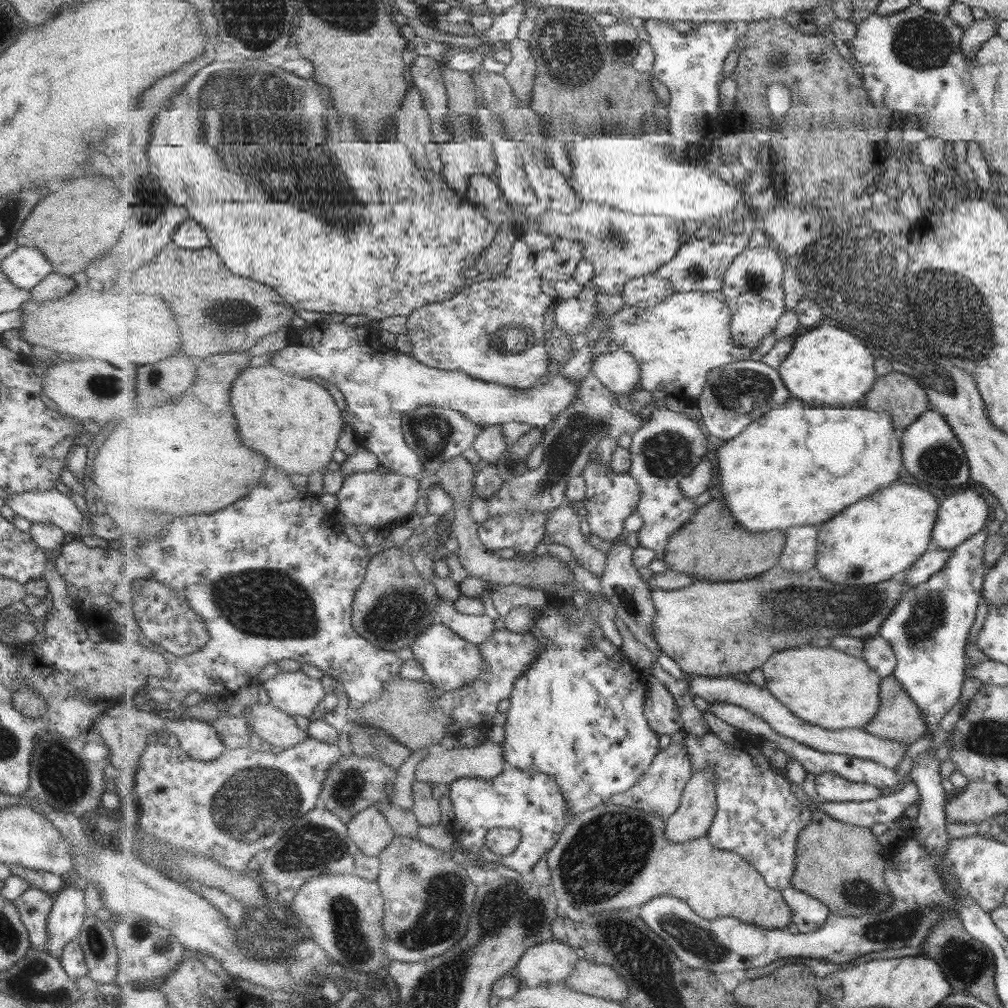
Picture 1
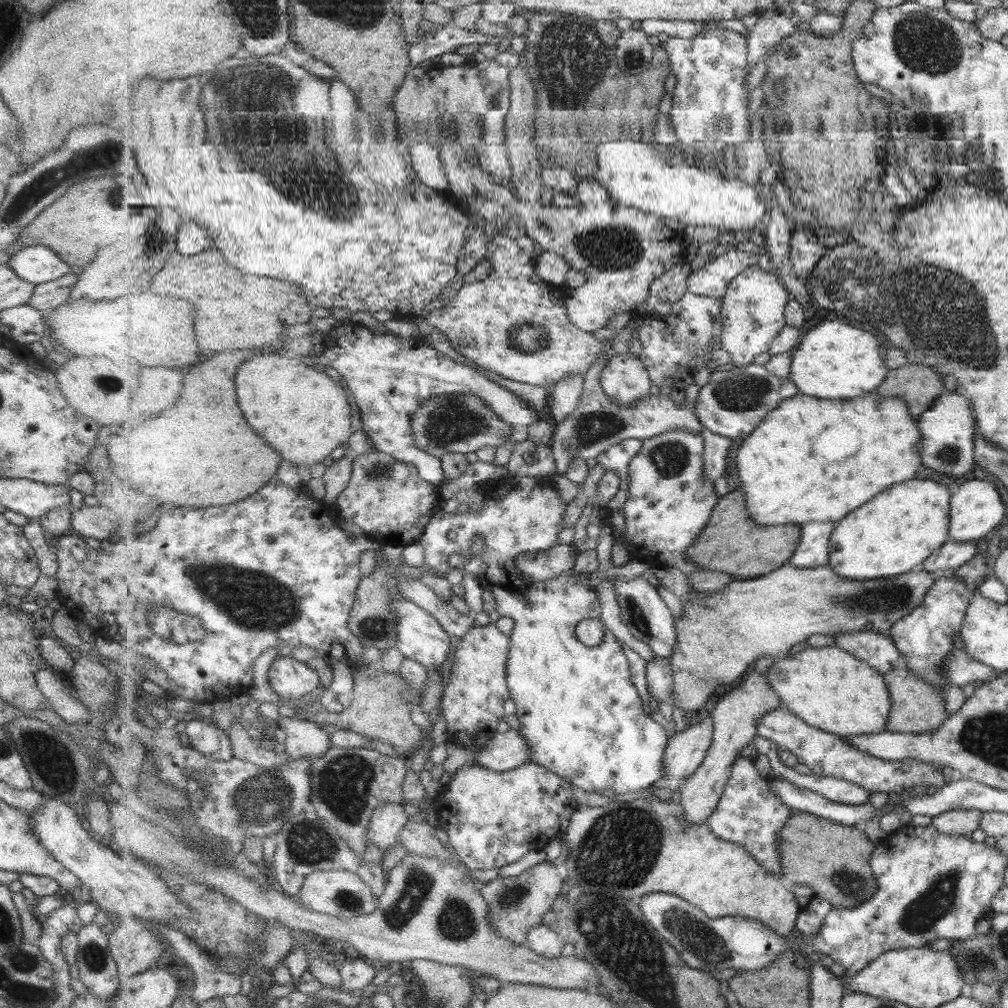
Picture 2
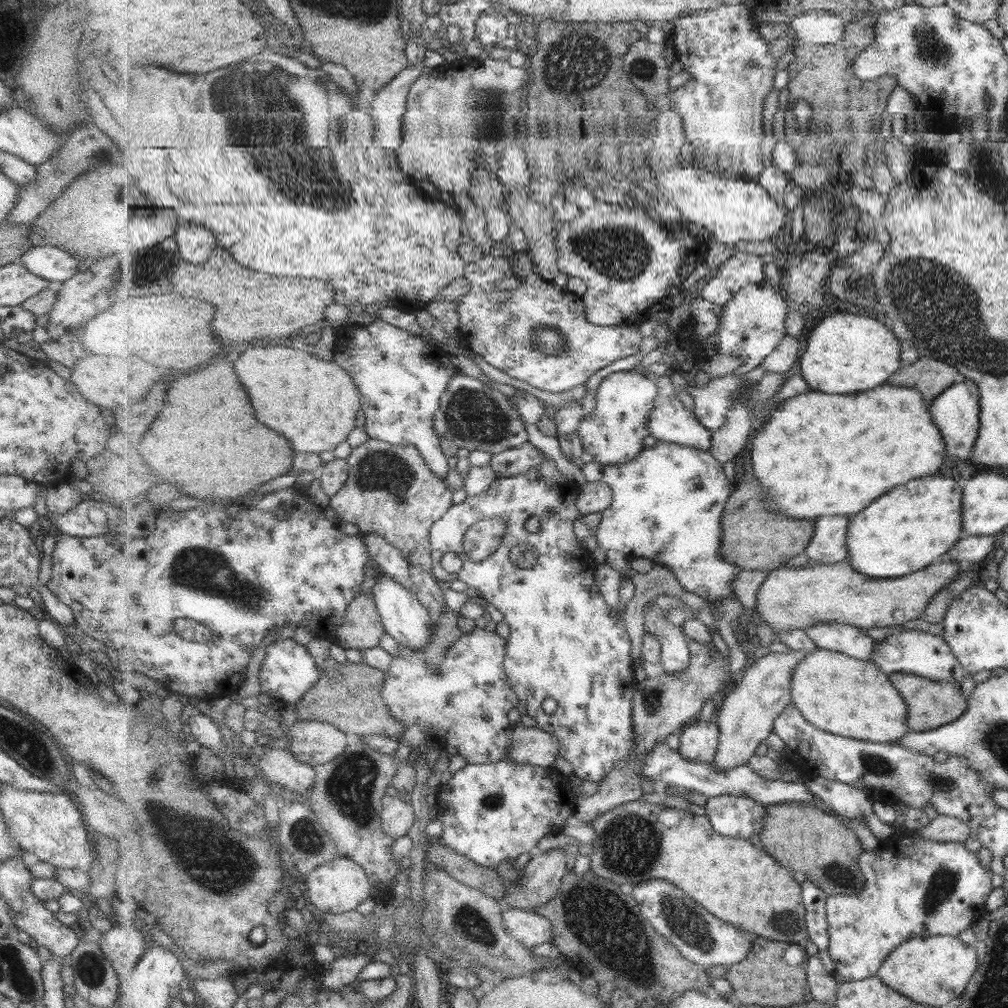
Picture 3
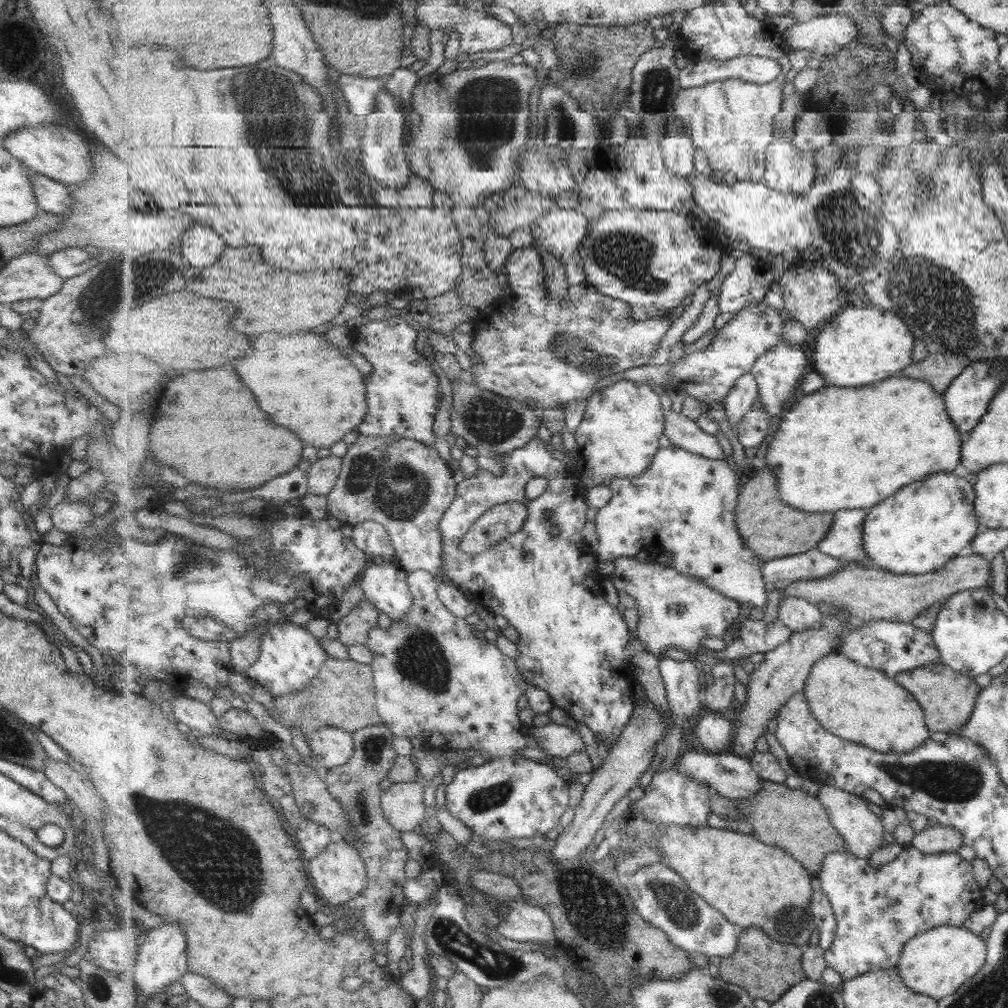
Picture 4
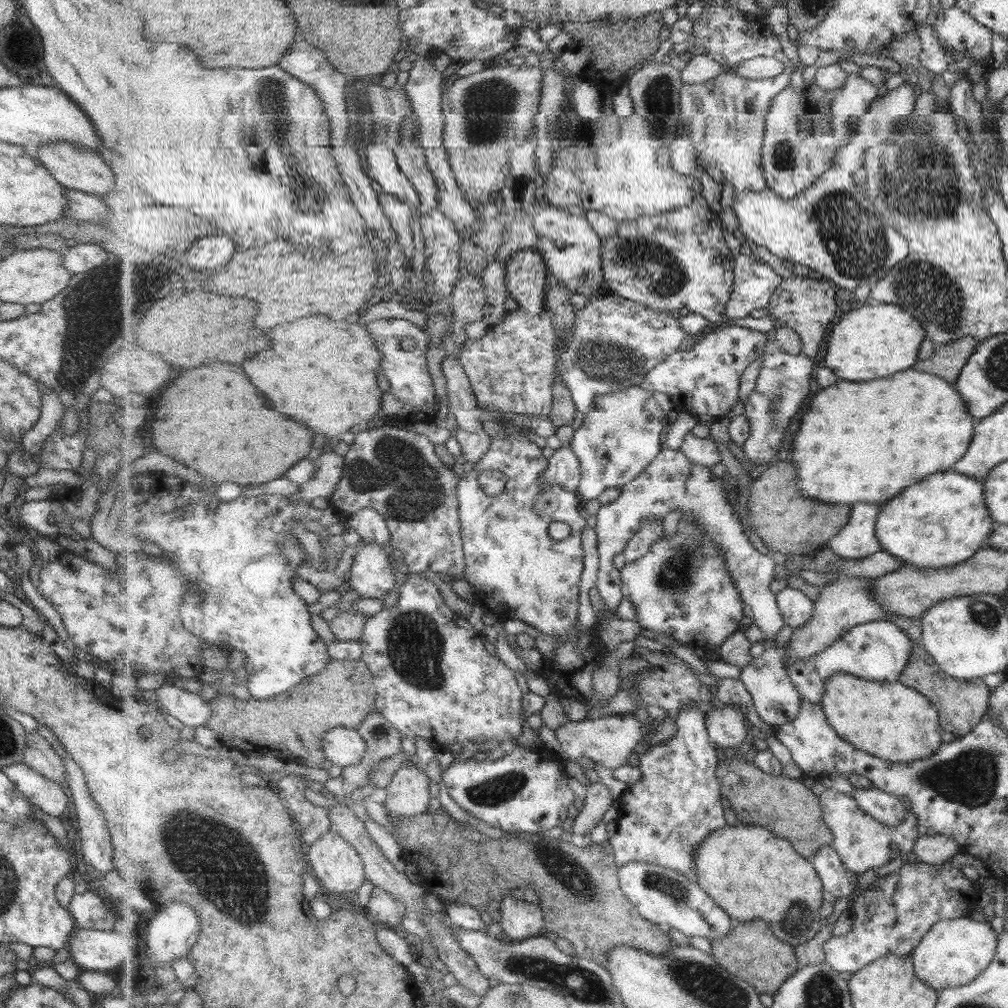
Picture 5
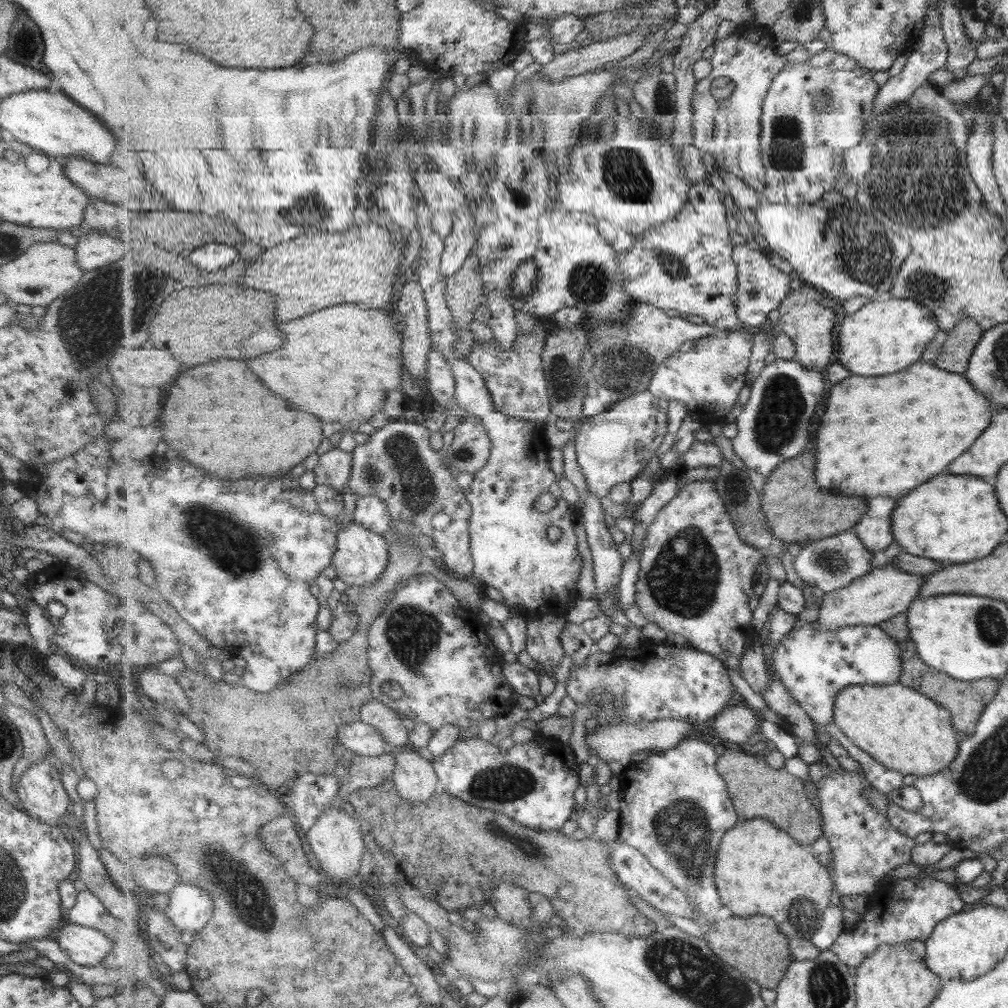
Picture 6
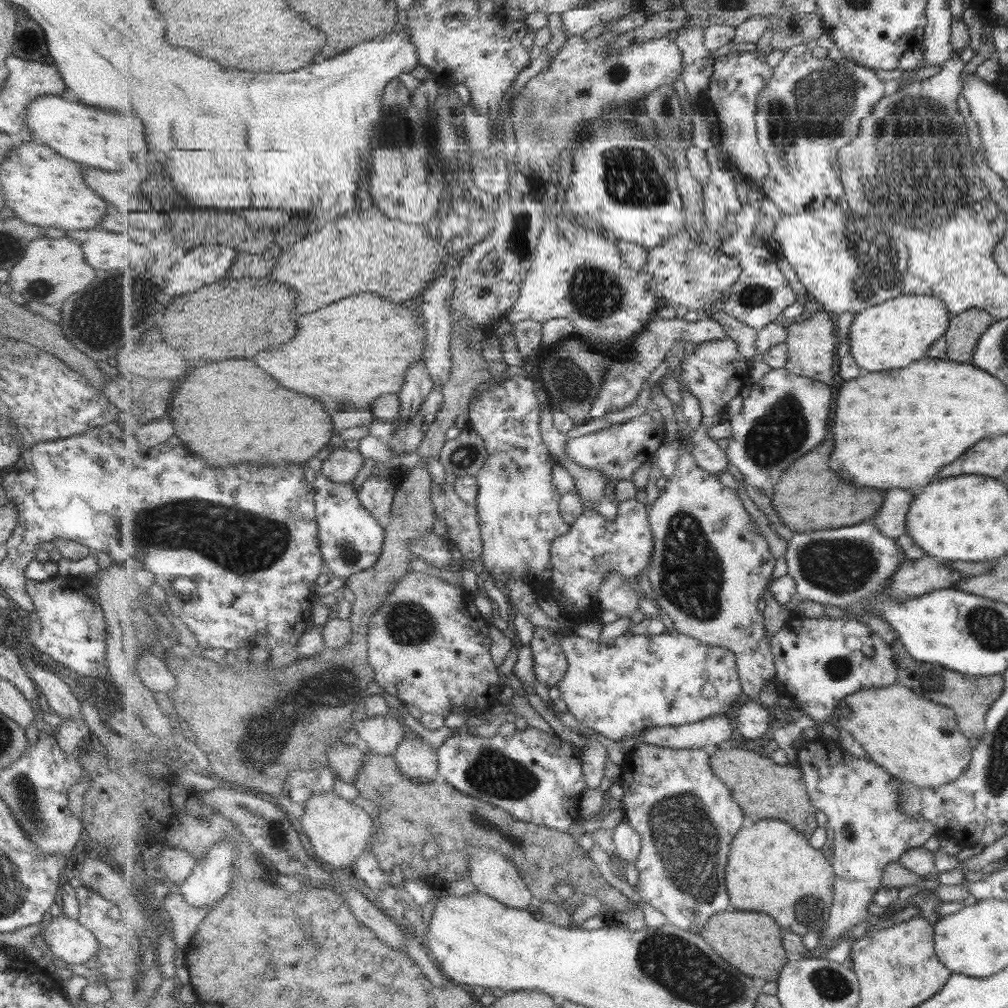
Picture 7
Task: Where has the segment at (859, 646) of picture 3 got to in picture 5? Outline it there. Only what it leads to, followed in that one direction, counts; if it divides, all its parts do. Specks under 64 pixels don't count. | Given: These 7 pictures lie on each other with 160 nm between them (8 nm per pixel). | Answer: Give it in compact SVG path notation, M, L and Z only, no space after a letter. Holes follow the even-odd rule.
M786 587L776 595L785 624L791 628L803 626L813 618L815 601L808 598L801 590Z

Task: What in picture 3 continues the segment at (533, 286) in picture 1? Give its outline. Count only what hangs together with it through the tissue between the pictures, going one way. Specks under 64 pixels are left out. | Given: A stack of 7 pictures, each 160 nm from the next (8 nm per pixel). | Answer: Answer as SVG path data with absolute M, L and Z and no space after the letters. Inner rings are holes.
M492 253L477 262L467 264L465 276L469 279L469 282L471 282L472 287L471 290L469 290L469 292L460 300L460 303L455 309L459 318L458 330L459 336L461 337L460 347L469 348L474 353L480 354L487 363L500 369L508 376L516 378L517 380L523 380L523 382L527 382L535 388L543 390L543 392L553 392L553 394L567 392L567 390L573 390L576 386L585 385L591 376L593 376L598 370L609 366L609 364L613 364L616 360L621 360L621 358L640 352L639 348L641 348L643 336L641 335L641 332L639 332L637 323L623 326L599 326L598 324L593 324L586 319L583 296L578 295L577 293L570 292L567 294L567 292L559 292L559 288L557 288L557 290L555 290L555 302L553 302L553 298L551 298L551 290L549 290L549 294L545 294L545 296L533 298L533 296L531 296L531 294L529 294L529 292L523 287L506 291L498 289L496 284L498 284L503 278L509 278L511 274L515 274L514 268L515 266L513 266L513 260L511 260L511 258L507 258L505 255L500 257L492 256Z

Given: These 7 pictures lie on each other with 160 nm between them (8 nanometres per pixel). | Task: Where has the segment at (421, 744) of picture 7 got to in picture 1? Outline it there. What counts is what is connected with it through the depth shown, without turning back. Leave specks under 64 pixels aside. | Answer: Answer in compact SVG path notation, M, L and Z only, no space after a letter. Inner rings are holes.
M378 803L356 814L347 825L357 846L374 857L378 857L397 836Z

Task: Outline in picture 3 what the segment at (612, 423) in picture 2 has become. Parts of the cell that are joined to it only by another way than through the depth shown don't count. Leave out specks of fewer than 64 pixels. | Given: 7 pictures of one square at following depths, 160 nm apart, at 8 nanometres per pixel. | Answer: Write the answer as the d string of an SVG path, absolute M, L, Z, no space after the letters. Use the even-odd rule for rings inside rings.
M673 394L655 400L649 433L659 441L681 443L708 451L713 442L713 432L702 426L696 414L687 410L685 404Z

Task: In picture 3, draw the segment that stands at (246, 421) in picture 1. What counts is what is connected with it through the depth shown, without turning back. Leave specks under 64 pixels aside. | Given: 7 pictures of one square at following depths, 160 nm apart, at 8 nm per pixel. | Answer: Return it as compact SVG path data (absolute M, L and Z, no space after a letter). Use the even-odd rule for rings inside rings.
M267 346L243 352L235 362L237 376L251 390L257 418L269 428L285 434L298 452L321 454L335 450L355 430L355 416L362 410L361 391L353 377L334 360L319 360L309 352ZM253 358L259 364L253 364ZM265 358L265 360L263 360Z

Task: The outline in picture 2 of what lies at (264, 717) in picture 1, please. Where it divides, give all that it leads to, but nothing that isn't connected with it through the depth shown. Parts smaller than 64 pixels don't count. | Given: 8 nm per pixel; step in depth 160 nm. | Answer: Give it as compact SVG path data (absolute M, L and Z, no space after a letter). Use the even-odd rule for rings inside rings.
M280 717L276 731L283 736L283 747L293 759L321 757L332 746L330 734L309 719Z

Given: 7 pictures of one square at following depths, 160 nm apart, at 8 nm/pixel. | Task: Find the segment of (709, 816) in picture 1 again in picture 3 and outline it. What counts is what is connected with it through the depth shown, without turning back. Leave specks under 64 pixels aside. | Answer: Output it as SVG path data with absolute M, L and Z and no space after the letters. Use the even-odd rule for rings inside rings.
M789 649L787 653L767 653L748 665L734 691L725 694L717 712L720 726L720 745L712 762L718 770L731 770L736 766L748 764L753 752L761 746L765 738L774 732L777 717L793 703L792 682L797 665L809 651Z

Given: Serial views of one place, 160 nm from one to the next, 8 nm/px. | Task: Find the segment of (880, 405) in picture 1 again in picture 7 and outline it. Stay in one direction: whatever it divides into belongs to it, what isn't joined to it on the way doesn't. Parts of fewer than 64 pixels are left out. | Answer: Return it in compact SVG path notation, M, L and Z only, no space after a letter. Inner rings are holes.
M978 308L952 315L943 334L946 344L943 359L961 364L969 363L975 352L977 339L992 322L991 315Z

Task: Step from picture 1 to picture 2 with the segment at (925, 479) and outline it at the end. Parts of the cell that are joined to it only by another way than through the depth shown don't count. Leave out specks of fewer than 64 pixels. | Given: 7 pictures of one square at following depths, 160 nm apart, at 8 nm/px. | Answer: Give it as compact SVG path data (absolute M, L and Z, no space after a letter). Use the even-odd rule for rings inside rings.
M943 393L917 418L920 426L921 468L947 476L973 474L975 467L976 420L968 398L962 393Z

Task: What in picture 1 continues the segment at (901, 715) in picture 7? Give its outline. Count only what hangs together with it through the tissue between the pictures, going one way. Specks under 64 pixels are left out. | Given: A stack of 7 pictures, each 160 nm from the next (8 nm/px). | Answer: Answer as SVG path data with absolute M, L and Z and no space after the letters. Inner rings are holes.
M833 646L797 647L773 654L762 666L765 685L775 698L785 703L799 718L829 730L863 729L877 716L881 706L882 677L869 667L864 658L857 658Z

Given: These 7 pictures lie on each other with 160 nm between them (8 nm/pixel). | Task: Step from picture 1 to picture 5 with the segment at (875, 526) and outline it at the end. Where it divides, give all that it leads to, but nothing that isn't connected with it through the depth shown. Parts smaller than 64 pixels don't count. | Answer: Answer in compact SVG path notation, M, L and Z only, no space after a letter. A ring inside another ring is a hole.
M941 472L931 474L925 482L917 482L905 490L905 494L888 500L881 506L877 519L877 539L883 551L889 551L915 569L940 568L958 565L975 554L975 550L987 545L991 529L995 526L983 504L982 484L964 474Z

